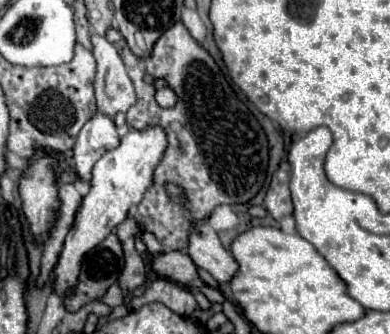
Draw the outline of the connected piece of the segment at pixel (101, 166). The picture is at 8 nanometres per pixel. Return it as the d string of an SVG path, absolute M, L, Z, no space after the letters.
M159 125L147 127L147 129L129 127L129 133L121 139L121 145L107 151L97 161L97 165L93 167L89 195L81 203L81 209L65 239L59 263L55 267L57 277L55 277L53 287L57 293L61 293L61 295L71 293L71 287L77 283L77 277L79 277L79 267L81 267L83 255L89 249L97 247L127 217L131 205L137 205L141 201L143 193L153 183L153 171L159 165L165 149L167 149L167 135Z

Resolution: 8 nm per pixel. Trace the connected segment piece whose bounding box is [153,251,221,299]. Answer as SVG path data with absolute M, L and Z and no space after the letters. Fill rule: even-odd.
M169 251L163 255L157 255L153 261L153 271L161 277L169 277L171 281L177 281L185 287L197 287L205 293L207 299L221 299L221 295L217 295L215 289L207 287L199 275L197 275L197 267L193 265L193 261L189 259L189 255L181 255L179 251Z

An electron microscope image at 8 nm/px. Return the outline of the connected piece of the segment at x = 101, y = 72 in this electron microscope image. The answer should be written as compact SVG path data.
M91 35L91 41L93 55L97 61L95 77L97 109L113 119L119 111L127 111L137 101L135 89L125 71L119 49L99 35Z

